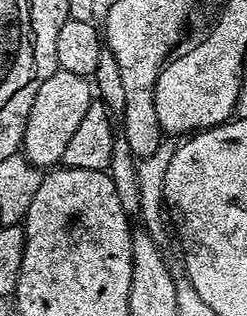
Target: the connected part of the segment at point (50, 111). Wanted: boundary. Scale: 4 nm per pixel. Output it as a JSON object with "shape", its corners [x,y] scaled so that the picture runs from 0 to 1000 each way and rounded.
{"shape":[[[235,222],[174,269],[158,269],[158,294],[126,332],[126,358],[109,370],[93,437],[93,487],[138,528],[211,532],[247,516],[255,472],[271,472],[271,446],[287,446],[304,408],[320,408],[320,383],[336,383],[336,358],[352,358],[364,326],[381,323],[385,288],[364,253],[340,237],[271,231]]]}

